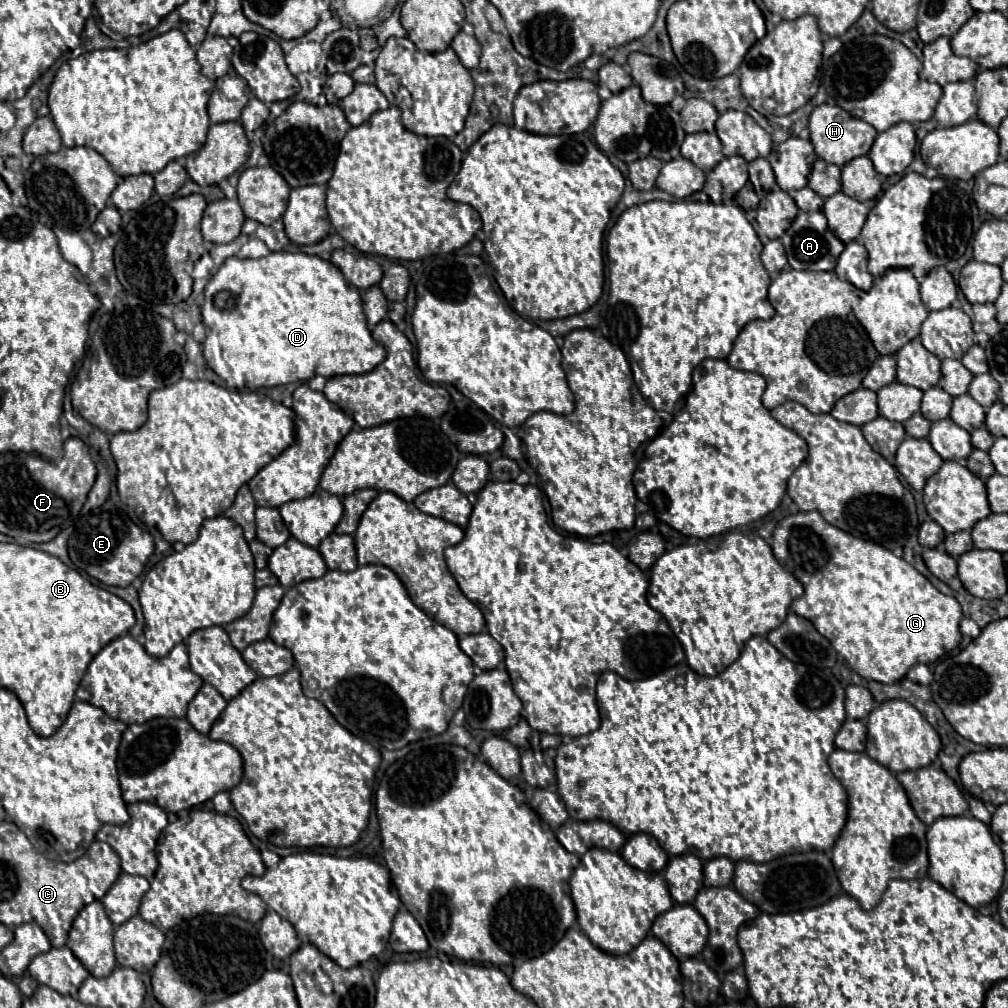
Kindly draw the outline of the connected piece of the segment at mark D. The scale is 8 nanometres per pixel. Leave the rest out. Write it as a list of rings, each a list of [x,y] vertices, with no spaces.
[[[271,252],[267,258],[257,260],[243,260],[237,256],[227,258],[205,288],[201,314],[206,328],[203,344],[205,361],[229,384],[229,388],[271,388],[305,382],[317,374],[325,378],[339,374],[365,374],[387,356],[385,348],[371,338],[363,302],[355,286],[349,286],[331,262],[303,252]]]

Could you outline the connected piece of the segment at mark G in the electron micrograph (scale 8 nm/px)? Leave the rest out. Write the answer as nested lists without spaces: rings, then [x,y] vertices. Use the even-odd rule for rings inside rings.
[[[797,512],[783,518],[773,532],[771,548],[781,566],[785,566],[785,570],[789,570],[805,588],[805,594],[793,600],[791,610],[811,620],[813,626],[831,642],[837,654],[841,654],[865,680],[895,684],[903,680],[907,670],[917,662],[931,664],[945,652],[959,646],[959,622],[963,612],[953,596],[941,594],[921,572],[891,550],[831,526],[819,512]]]

